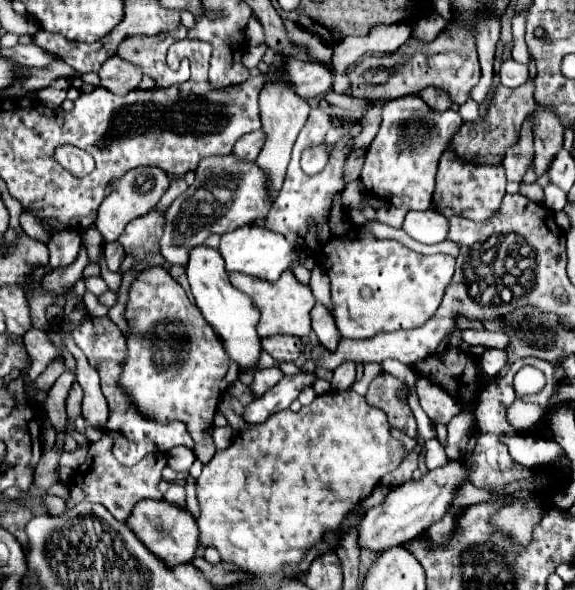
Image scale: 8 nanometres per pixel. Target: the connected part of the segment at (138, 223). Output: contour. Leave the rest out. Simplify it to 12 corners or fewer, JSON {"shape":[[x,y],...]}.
{"shape":[[153,208],[119,236],[135,264],[159,252],[165,212]]}

